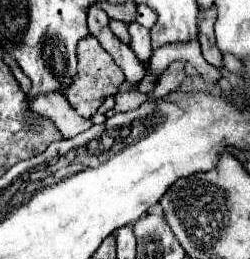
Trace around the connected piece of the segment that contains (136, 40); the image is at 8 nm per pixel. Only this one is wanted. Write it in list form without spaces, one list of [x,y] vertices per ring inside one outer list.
[[[137,22],[127,24],[127,28],[129,28],[129,34],[131,34],[131,50],[137,54],[141,64],[147,64],[149,58],[151,58],[151,52],[153,52],[153,48],[149,44],[149,30],[143,28]]]

